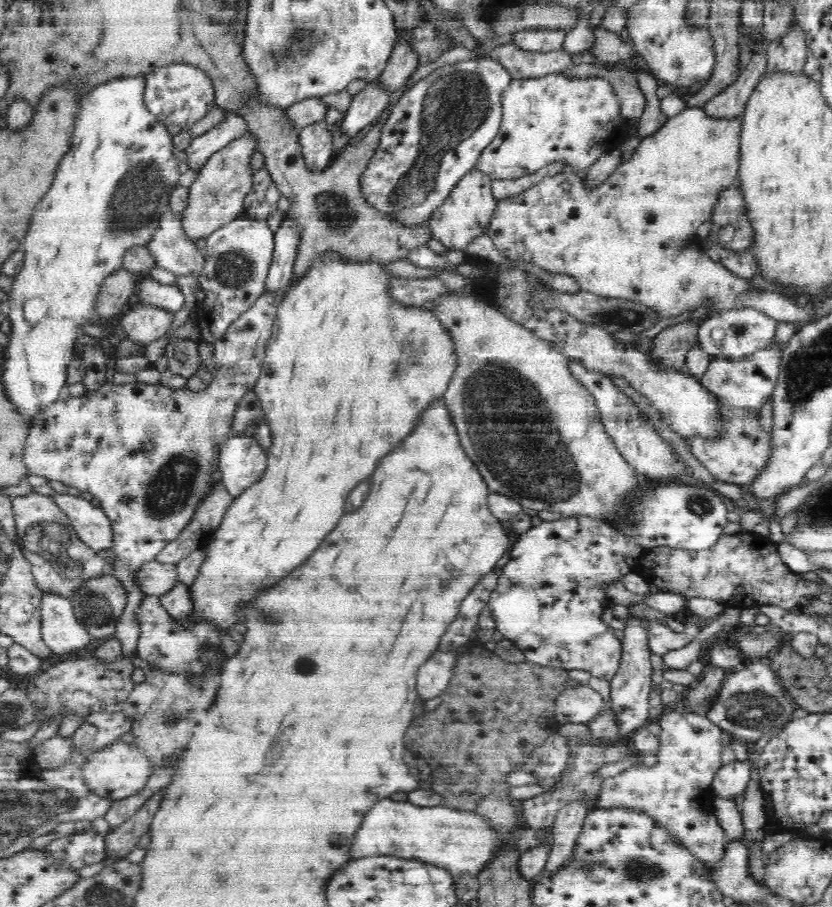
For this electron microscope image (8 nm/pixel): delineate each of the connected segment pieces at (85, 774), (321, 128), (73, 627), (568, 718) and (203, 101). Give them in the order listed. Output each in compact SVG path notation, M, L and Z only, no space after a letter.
M114 741L112 744L98 749L96 752L86 756L83 764L78 767L78 774L82 777L82 783L86 785L89 791L104 800L116 802L116 800L125 800L130 796L135 796L145 786L150 772L150 765L138 751L130 744Z
M325 122L299 128L300 153L311 174L323 173L335 159L332 142L334 134Z
M44 593L40 599L42 642L54 655L76 652L91 639L74 618L70 601L60 593Z
M587 683L564 688L554 702L556 727L592 721L603 706L602 696Z
M169 64L144 78L146 78L144 100L147 110L166 127L176 125L180 126L182 131L188 131L217 107L212 79L204 70L191 64Z

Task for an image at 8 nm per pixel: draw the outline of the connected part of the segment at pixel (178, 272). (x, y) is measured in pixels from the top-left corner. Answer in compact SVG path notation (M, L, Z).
M170 206L162 210L150 240L143 246L148 249L156 267L169 270L176 276L198 275L202 271L203 253L182 238L179 214Z

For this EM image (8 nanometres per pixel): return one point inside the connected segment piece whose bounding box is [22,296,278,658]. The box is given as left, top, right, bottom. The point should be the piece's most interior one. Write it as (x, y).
(156, 444)

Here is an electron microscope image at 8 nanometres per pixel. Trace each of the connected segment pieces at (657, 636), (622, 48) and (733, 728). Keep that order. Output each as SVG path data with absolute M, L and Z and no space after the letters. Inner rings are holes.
M692 621L682 622L685 626L684 633L675 633L668 626L659 625L656 622L651 624L646 632L648 639L648 649L652 655L663 656L669 650L682 648L690 643L698 635L698 627Z
M604 27L600 30L593 30L595 42L590 50L596 61L602 63L616 64L624 62L632 56L633 48L629 44L624 44L618 35L614 35Z
M764 659L749 661L731 671L715 696L714 704L706 708L704 717L722 729L727 738L740 739L742 742L760 740L771 728L788 721L795 708L786 691L774 682L774 675Z

